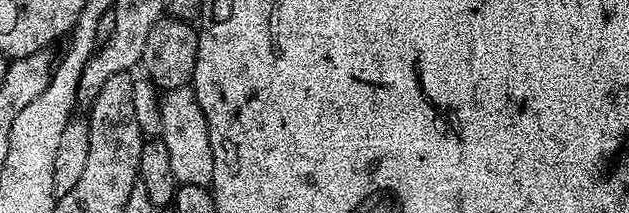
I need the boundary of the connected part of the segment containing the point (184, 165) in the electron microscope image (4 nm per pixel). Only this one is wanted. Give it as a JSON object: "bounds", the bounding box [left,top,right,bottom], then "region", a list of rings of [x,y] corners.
{"bounds":[159,88,213,185],"region":[[[192,88],[166,89],[160,94],[161,131],[159,140],[167,147],[167,155],[171,155],[171,171],[178,185],[213,184],[213,152],[209,138],[209,120],[197,102]]]}

